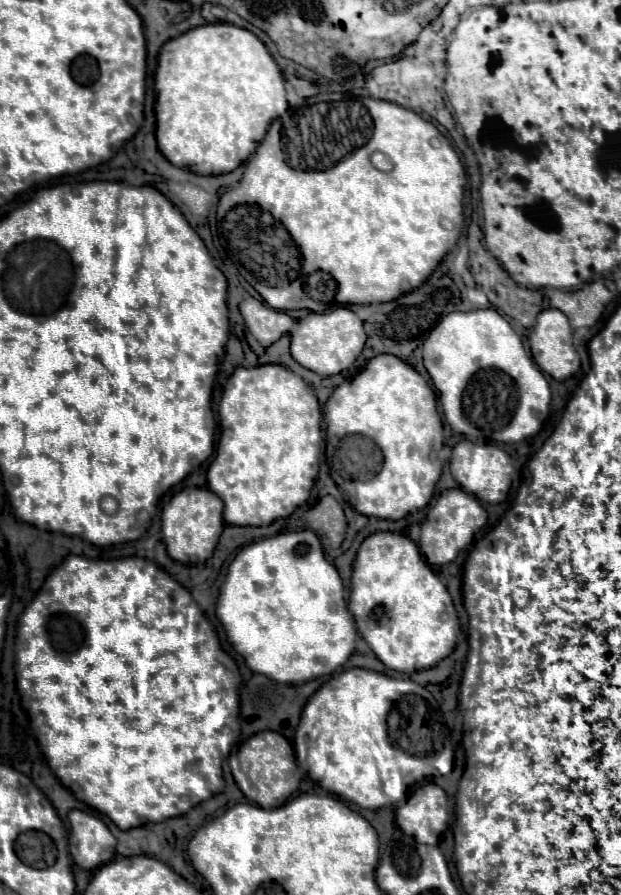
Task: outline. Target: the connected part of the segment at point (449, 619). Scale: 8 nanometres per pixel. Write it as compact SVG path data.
M373 533L357 553L349 611L373 653L393 671L413 673L445 659L457 643L459 619L451 595L431 571L419 547L405 535Z

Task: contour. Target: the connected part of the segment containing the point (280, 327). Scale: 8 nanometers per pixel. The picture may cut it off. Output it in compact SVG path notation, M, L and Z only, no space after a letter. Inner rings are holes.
M247 297L239 303L239 311L245 319L247 329L251 335L263 345L269 347L275 341L281 339L281 335L289 333L295 325L295 319L291 319L287 313L271 309L263 301L257 301L255 297Z

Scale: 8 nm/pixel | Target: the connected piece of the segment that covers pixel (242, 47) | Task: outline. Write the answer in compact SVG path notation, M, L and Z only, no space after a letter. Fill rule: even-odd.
M231 23L195 27L161 47L155 71L156 141L169 163L197 175L223 175L235 171L257 149L273 119L287 111L283 75L267 47L247 29Z

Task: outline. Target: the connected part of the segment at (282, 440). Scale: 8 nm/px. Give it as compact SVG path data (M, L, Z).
M283 365L237 367L229 377L221 403L221 437L217 455L207 469L209 489L225 503L223 519L227 525L269 525L275 519L289 517L309 499L319 471L321 445L321 409L315 391L299 375Z

